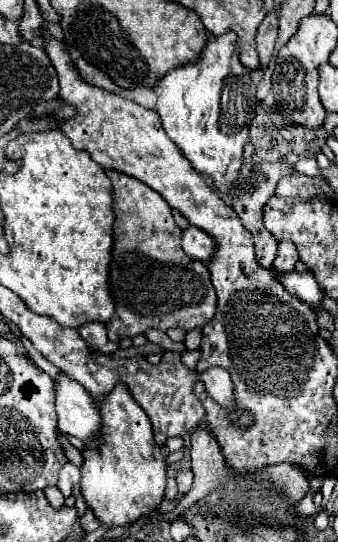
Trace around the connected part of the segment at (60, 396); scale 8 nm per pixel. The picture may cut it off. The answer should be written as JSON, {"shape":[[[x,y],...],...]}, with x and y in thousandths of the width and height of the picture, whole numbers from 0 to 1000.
{"shape":[[[178,686],[160,701],[160,727],[178,797],[213,801],[243,815],[260,815],[272,804],[290,804],[302,771],[249,712]]]}

